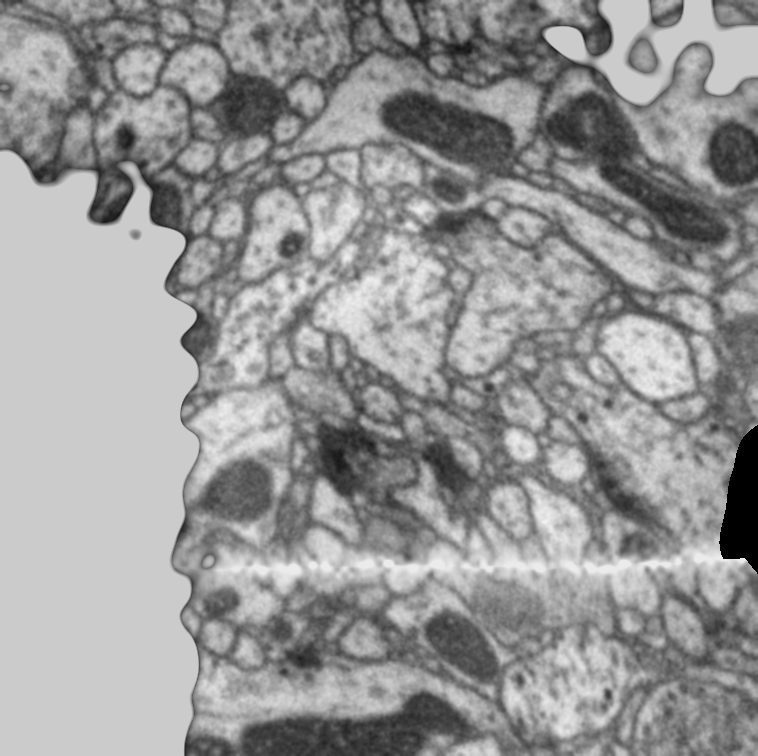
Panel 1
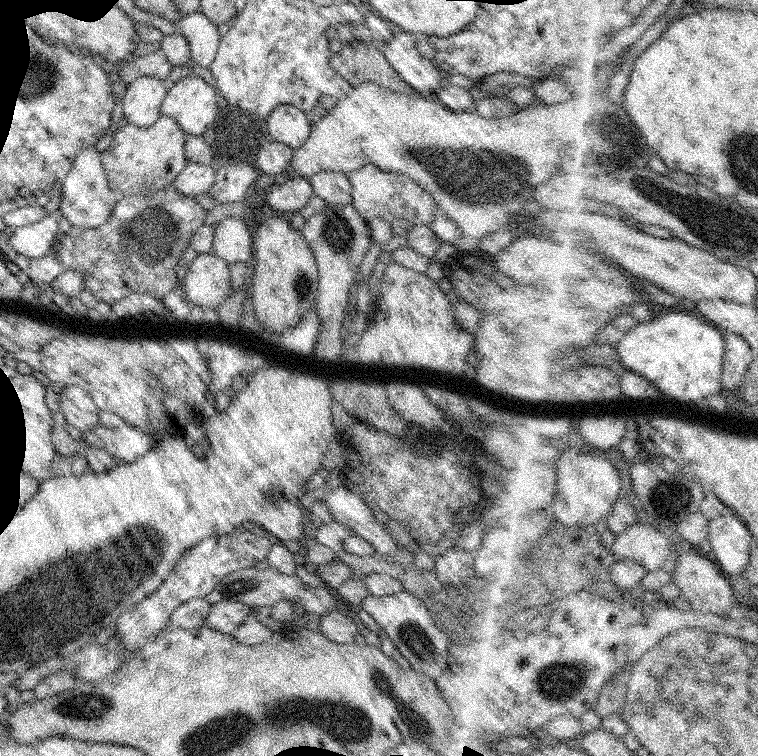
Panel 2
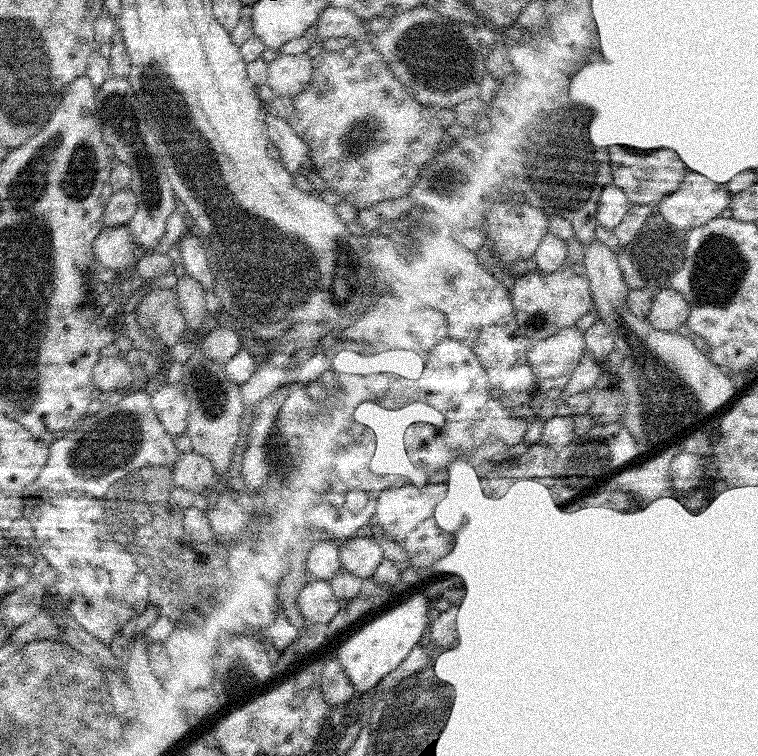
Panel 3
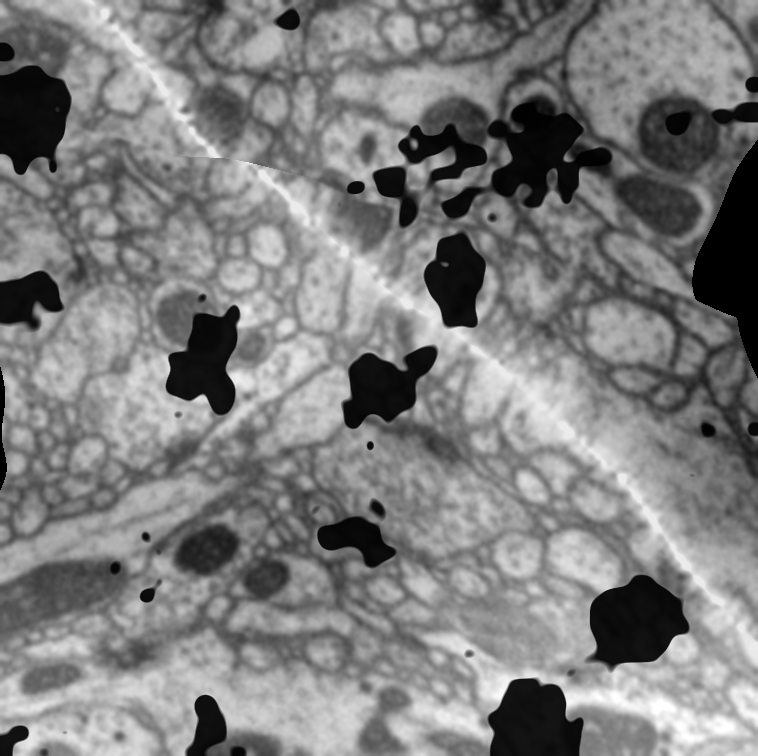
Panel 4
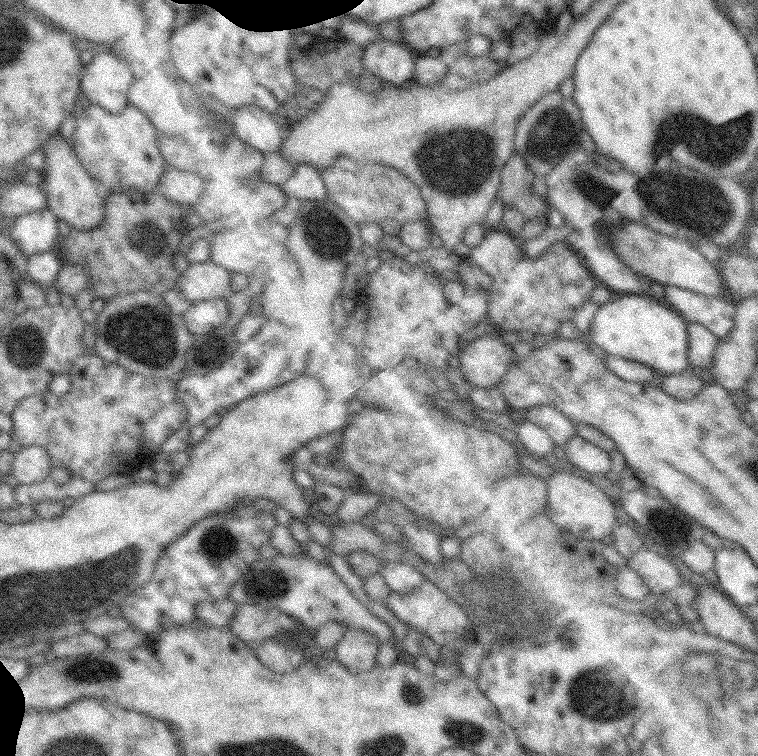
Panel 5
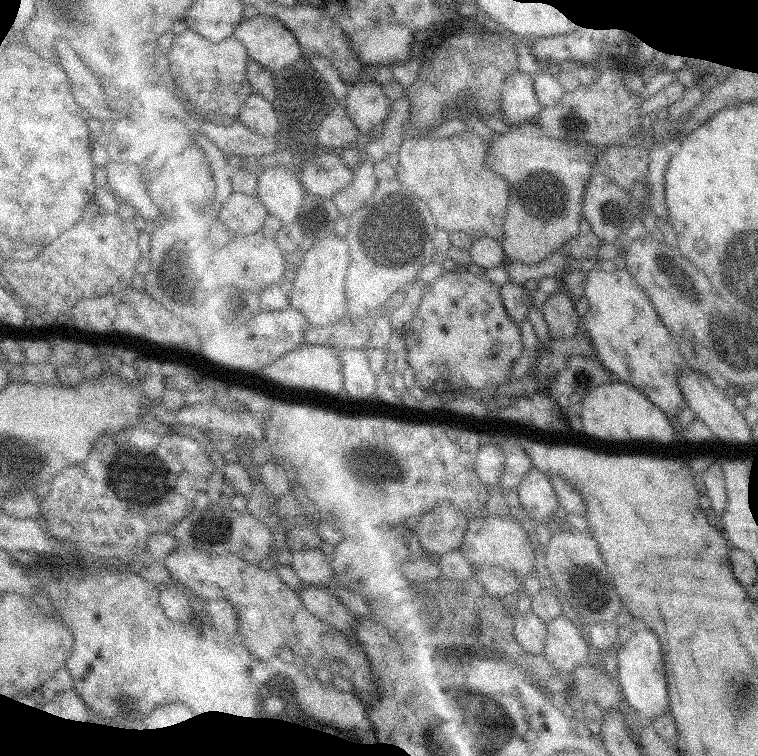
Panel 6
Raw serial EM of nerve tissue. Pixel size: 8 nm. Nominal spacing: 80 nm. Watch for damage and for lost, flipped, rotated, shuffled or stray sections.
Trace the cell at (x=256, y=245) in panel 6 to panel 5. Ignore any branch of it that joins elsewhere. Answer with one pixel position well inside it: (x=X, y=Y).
(x=204, y=317)

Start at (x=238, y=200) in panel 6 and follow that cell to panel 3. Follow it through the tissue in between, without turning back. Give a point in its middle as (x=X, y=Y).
(x=514, y=230)

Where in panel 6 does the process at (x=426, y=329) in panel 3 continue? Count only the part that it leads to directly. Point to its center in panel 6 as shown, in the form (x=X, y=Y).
(x=360, y=381)

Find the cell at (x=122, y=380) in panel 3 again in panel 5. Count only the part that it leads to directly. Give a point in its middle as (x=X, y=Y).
(x=357, y=652)

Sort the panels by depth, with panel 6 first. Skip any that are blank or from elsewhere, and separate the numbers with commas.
6, 4, 5, 2, 1, 3

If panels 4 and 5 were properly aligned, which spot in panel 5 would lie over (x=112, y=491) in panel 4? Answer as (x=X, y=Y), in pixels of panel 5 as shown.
(x=62, y=502)

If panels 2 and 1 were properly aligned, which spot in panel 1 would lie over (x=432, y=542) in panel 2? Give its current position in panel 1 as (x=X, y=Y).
(x=414, y=530)

